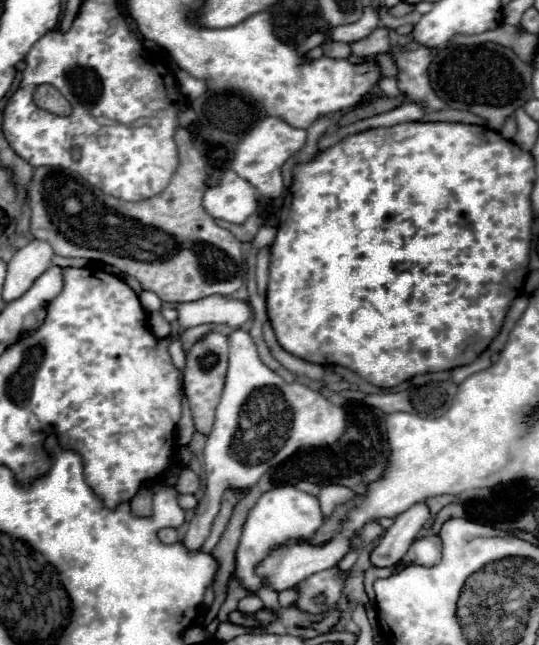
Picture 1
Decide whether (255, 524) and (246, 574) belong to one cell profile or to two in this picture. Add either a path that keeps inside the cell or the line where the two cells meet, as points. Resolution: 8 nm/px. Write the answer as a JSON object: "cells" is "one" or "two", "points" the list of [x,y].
{"cells":"one","points":[[243,555]]}

